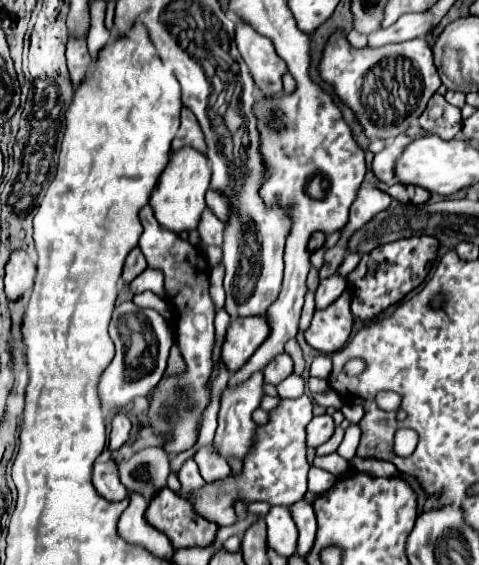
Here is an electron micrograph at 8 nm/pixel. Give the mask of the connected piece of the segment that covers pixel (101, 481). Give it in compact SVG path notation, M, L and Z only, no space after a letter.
M101 459L93 465L93 485L95 491L107 501L121 501L127 495L127 489L123 489L119 481L117 463L113 459Z

